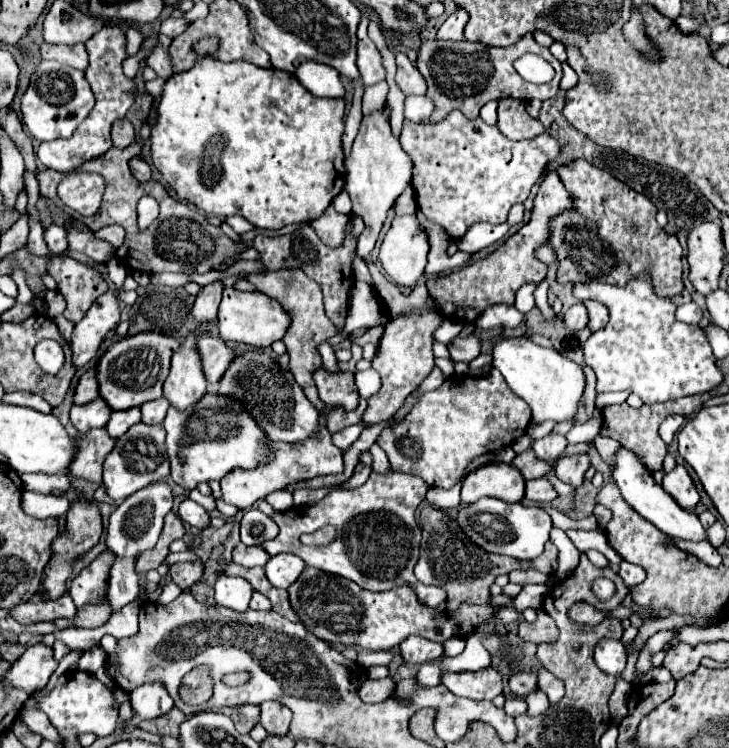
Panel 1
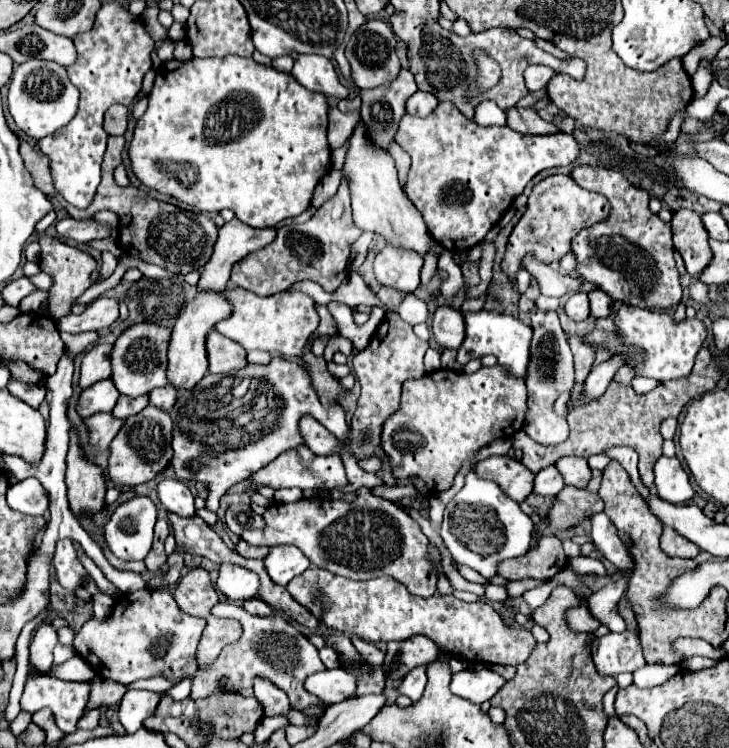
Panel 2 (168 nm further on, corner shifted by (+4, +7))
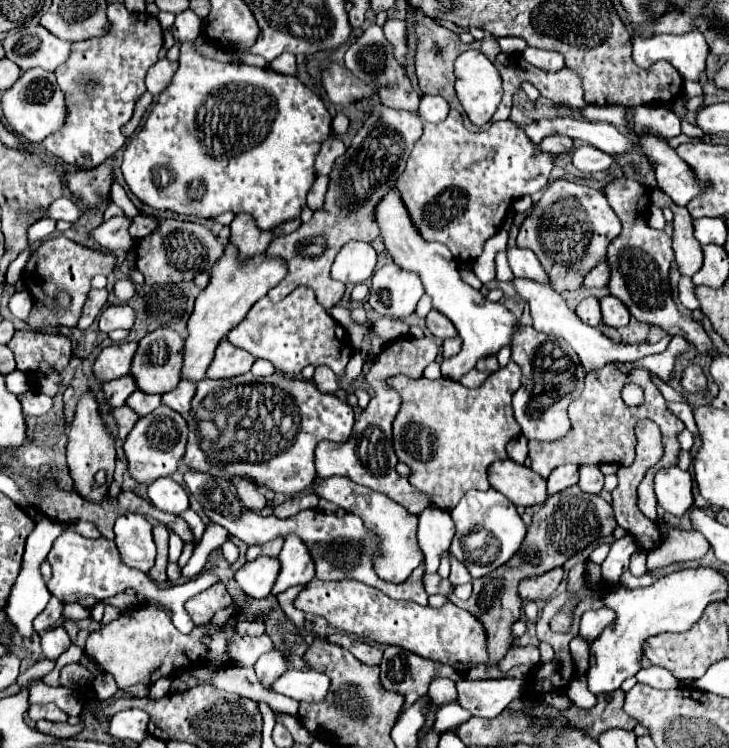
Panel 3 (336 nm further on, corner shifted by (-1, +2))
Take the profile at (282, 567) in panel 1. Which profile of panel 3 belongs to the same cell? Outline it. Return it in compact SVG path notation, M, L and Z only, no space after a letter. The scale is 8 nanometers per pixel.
M288 535L278 559L280 559L280 573L272 587L272 595L280 595L282 591L294 585L306 585L316 577L314 561L310 559L306 545L296 535Z

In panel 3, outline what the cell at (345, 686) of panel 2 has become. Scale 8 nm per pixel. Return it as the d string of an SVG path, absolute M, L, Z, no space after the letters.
M286 671L272 687L276 693L288 695L296 701L320 703L326 701L330 691L330 677L320 671Z

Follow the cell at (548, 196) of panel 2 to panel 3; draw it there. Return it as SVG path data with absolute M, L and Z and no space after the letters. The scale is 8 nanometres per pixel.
M558 179L546 187L542 199L532 209L532 215L522 223L518 247L530 247L538 255L540 263L546 265L554 289L562 293L582 285L582 275L604 259L608 243L618 233L620 219L598 189Z

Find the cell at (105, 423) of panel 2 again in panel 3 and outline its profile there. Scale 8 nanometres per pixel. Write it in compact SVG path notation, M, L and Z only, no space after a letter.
M124 405L124 407L114 409L114 411L112 411L112 417L114 417L116 425L118 425L118 437L124 441L124 439L128 437L128 433L132 431L132 427L136 425L138 415L136 415L134 411L130 411L130 407Z

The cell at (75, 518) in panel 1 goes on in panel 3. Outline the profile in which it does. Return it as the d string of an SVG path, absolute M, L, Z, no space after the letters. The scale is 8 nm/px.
M92 393L82 395L78 401L76 415L70 423L68 431L68 445L66 445L66 457L68 457L68 469L70 477L74 479L74 489L82 499L88 499L92 503L100 503L108 497L108 487L112 483L114 463L116 463L116 451L114 451L114 439L110 437L108 429L102 425L98 415L98 405L92 397Z

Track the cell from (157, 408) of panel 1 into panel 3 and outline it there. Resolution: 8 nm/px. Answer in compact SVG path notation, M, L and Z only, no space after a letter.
M180 381L178 387L170 393L164 393L162 395L162 403L170 409L174 409L176 413L180 415L186 415L190 411L190 401L194 397L194 391L196 391L196 385L190 383L190 381Z

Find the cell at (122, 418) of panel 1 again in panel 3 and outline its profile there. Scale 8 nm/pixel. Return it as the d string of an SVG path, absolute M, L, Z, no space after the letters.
M134 391L128 399L126 405L138 413L138 415L148 415L152 413L156 407L160 407L160 395L146 395L142 391Z

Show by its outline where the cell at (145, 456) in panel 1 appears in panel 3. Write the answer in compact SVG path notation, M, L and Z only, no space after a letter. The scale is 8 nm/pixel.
M160 405L150 415L140 417L124 441L124 453L128 459L128 471L132 479L136 479L138 483L150 485L160 477L172 475L178 469L178 461L184 455L186 435L188 435L188 429L186 429L184 417L166 405Z

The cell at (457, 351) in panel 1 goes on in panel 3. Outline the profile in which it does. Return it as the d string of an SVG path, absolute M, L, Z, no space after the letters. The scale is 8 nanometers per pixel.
M432 309L432 311L428 313L426 325L428 325L430 333L432 333L434 337L442 339L442 341L444 341L444 339L454 339L454 337L458 337L458 331L456 331L454 323L452 323L448 317L444 317L440 311L436 311L436 309Z

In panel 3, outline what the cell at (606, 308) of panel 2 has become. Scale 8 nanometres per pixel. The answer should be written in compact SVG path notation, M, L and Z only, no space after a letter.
M606 295L600 301L600 307L602 307L602 323L606 323L608 327L624 327L628 325L628 319L630 319L630 313L626 309L626 305L612 297L612 295Z

